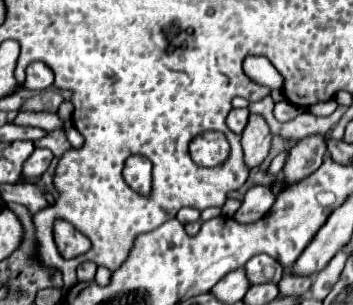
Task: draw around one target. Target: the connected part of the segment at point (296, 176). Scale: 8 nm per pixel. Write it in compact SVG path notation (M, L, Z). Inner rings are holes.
M312 134L298 140L296 146L292 146L286 166L280 172L280 176L286 180L286 186L292 182L298 182L300 178L306 178L316 168L320 168L322 158L326 154L326 142L328 142L326 136Z

